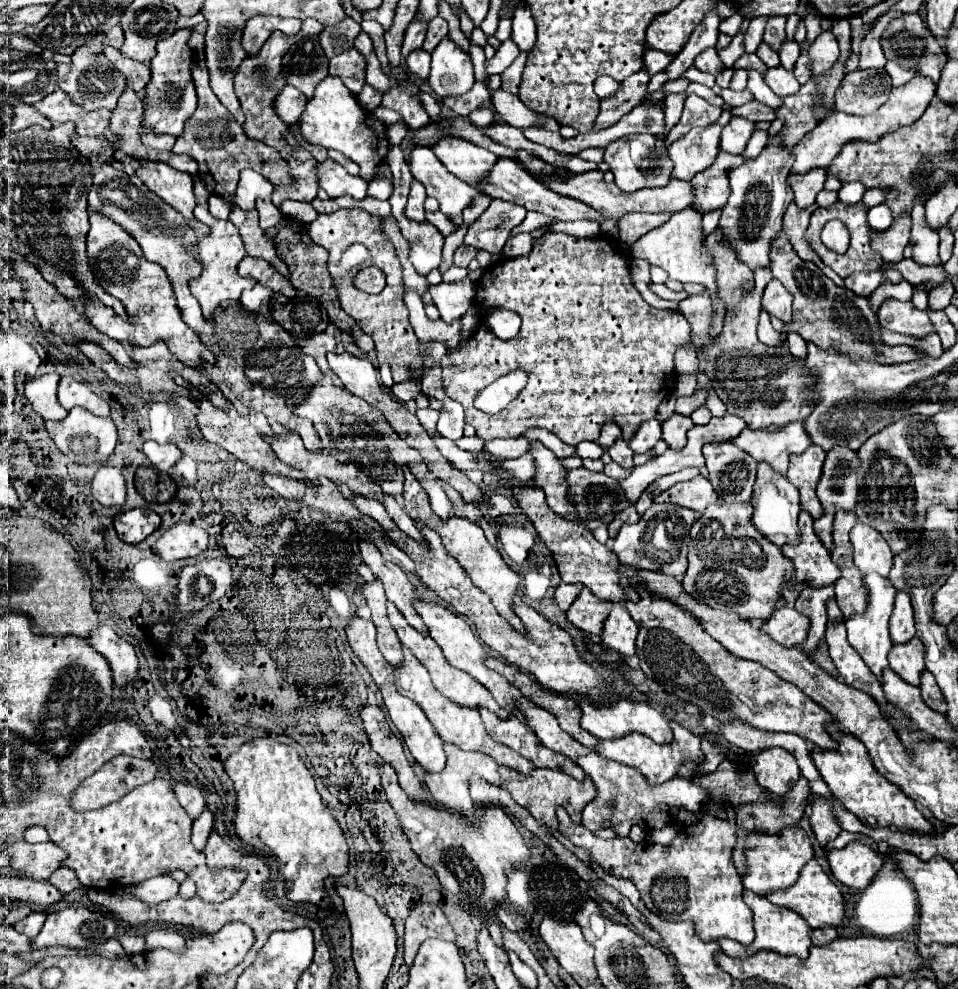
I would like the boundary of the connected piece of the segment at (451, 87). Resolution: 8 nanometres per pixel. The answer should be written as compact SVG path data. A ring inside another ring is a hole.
M443 38L439 46L431 54L431 74L429 88L445 98L445 96L461 96L473 88L473 66L467 52L457 48L449 38Z

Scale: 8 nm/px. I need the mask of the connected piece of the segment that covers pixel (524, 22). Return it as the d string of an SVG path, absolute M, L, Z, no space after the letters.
M519 2L515 16L513 16L513 42L519 46L521 52L529 52L535 46L535 22L527 4Z

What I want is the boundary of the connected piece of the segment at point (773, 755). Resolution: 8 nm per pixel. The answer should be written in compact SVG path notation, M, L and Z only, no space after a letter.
M783 748L761 750L751 762L751 768L757 782L775 796L783 796L801 776L795 756Z

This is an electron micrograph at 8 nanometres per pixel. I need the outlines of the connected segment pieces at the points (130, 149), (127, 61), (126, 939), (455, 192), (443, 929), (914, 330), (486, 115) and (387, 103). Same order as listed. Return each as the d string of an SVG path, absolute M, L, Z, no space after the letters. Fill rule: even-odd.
M125 88L123 96L119 96L117 108L111 112L109 128L113 134L119 136L117 142L113 142L115 150L121 150L133 158L151 158L151 160L167 160L169 152L153 150L141 144L139 138L139 122L141 122L143 102L137 98L137 94L131 88Z
M105 48L105 58L125 76L127 84L137 92L137 94L143 94L145 90L145 84L149 82L151 78L151 70L147 64L143 62L137 62L137 60L131 60L131 58L125 58L117 48Z
M121 936L119 938L119 942L121 942L121 946L123 946L123 950L127 956L135 956L135 954L139 954L139 952L143 952L145 950L145 940L143 940L143 936Z
M417 146L411 152L411 174L415 180L419 180L427 196L433 196L441 204L441 212L449 218L461 216L467 206L473 204L475 198L479 198L479 190L465 184L457 176L453 176L433 154L431 148Z
M419 904L413 908L405 922L405 964L411 966L413 958L419 950L419 946L427 938L441 938L441 940L451 940L455 942L455 932L451 924L447 922L443 910L433 904Z
M885 298L879 308L879 322L891 332L915 338L923 338L935 330L927 316L927 310L915 308L911 300L901 302L897 298Z
M479 108L479 110L475 110L475 112L469 114L469 120L475 126L479 126L481 130L485 130L485 128L489 128L493 124L493 112L487 110L487 108Z
M415 86L407 90L391 88L391 92L387 92L381 102L381 106L391 108L401 114L401 120L407 124L407 130L421 130L423 126L429 124L429 116L425 108L421 106L421 102L417 100L415 92L417 92Z

